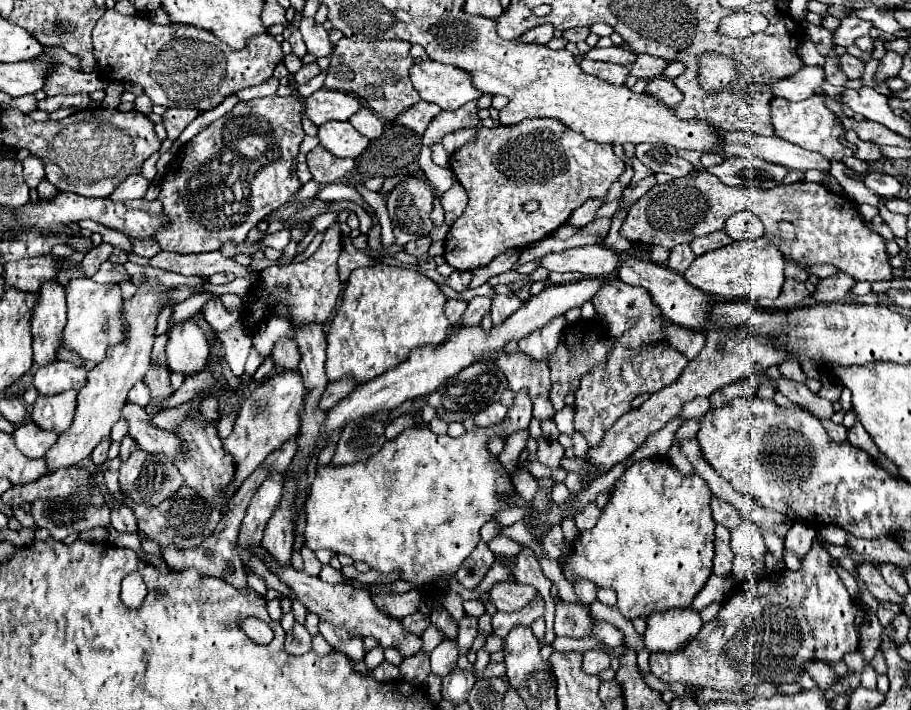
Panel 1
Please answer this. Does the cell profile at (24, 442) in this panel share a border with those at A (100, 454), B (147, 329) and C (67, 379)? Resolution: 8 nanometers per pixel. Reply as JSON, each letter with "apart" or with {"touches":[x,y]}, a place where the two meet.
{"A":"apart","B":{"touches":[51,446]},"C":"apart"}

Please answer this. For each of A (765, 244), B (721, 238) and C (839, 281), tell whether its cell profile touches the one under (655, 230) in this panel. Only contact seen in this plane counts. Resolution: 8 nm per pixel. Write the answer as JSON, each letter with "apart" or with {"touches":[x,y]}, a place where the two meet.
{"A":{"touches":[777,245]},"B":{"touches":[705,234]},"C":{"touches":[849,275]}}

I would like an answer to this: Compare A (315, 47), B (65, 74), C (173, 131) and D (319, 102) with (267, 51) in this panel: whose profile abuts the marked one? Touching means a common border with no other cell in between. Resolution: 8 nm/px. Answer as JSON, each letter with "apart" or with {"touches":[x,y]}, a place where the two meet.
{"A":"apart","B":{"touches":[101,74]},"C":{"touches":[185,107]},"D":"apart"}

